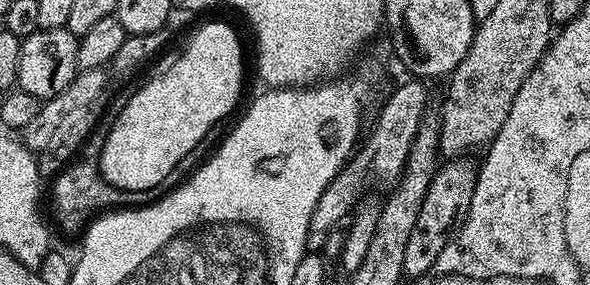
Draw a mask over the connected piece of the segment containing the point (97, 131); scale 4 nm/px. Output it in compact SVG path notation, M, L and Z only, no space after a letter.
M100 122L92 130L89 138L83 139L82 145L76 151L71 162L51 179L50 202L60 202L60 210L50 210L51 221L56 221L68 234L79 235L88 223L105 212L115 212L121 208L135 208L145 205L146 198L143 193L121 193L114 184L110 184L100 171L100 157L102 148L106 144L109 123Z

